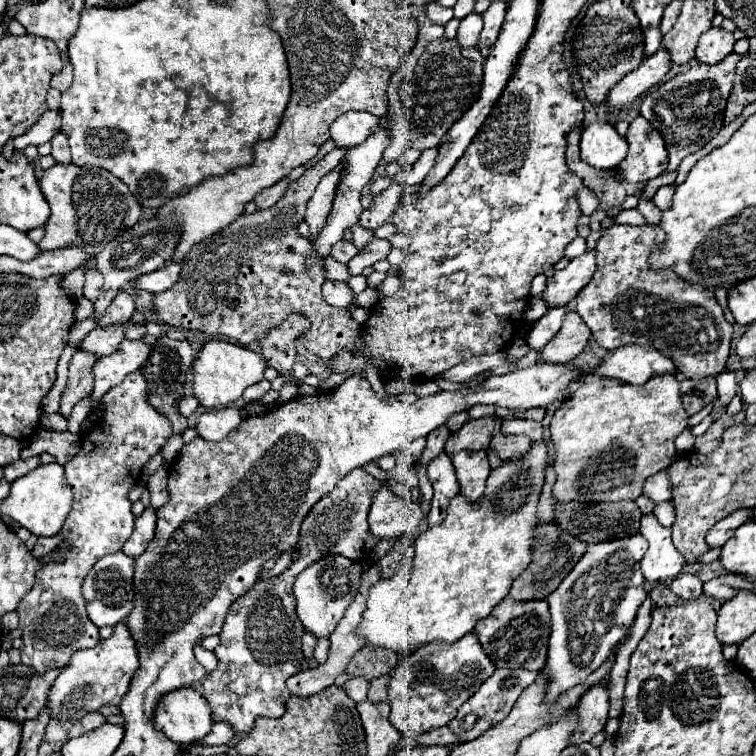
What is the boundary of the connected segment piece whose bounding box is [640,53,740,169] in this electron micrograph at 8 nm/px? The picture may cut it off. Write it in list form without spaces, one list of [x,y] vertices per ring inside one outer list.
[[[732,53],[726,59],[722,59],[722,63],[716,63],[716,65],[698,63],[686,73],[680,73],[670,81],[664,81],[652,87],[642,97],[640,115],[648,119],[664,137],[672,169],[676,169],[680,161],[692,151],[700,151],[724,125],[724,109],[732,89],[738,61],[740,61],[740,55]]]

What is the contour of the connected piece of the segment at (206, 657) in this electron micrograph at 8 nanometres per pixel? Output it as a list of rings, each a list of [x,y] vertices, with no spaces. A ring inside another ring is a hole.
[[[196,645],[196,647],[194,647],[194,655],[196,655],[198,663],[202,663],[202,665],[206,667],[206,671],[208,671],[208,673],[216,669],[216,665],[218,665],[218,659],[216,659],[216,655],[214,655],[212,651],[204,649],[202,645]]]

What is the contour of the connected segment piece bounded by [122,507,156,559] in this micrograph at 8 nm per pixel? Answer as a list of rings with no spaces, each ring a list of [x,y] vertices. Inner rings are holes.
[[[146,507],[144,513],[140,517],[136,517],[136,525],[134,525],[134,533],[132,537],[124,543],[122,551],[130,557],[138,557],[146,551],[148,543],[154,537],[154,527],[156,527],[156,509],[154,507]]]

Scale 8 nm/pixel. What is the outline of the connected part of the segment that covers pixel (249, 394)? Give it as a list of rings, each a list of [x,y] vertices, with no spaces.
[[[260,381],[258,385],[252,385],[252,387],[248,387],[246,391],[244,391],[244,395],[242,395],[242,399],[246,401],[246,403],[252,403],[252,401],[258,401],[258,399],[262,399],[266,393],[270,391],[270,381]]]

